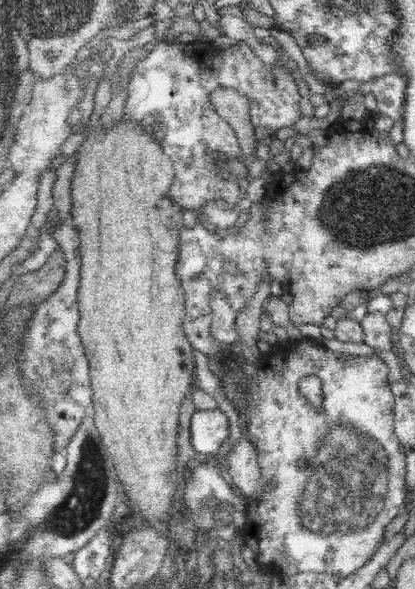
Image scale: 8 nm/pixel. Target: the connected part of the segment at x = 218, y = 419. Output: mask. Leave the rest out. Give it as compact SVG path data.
M220 409L195 410L190 420L190 439L199 460L218 453L230 432L228 416Z

